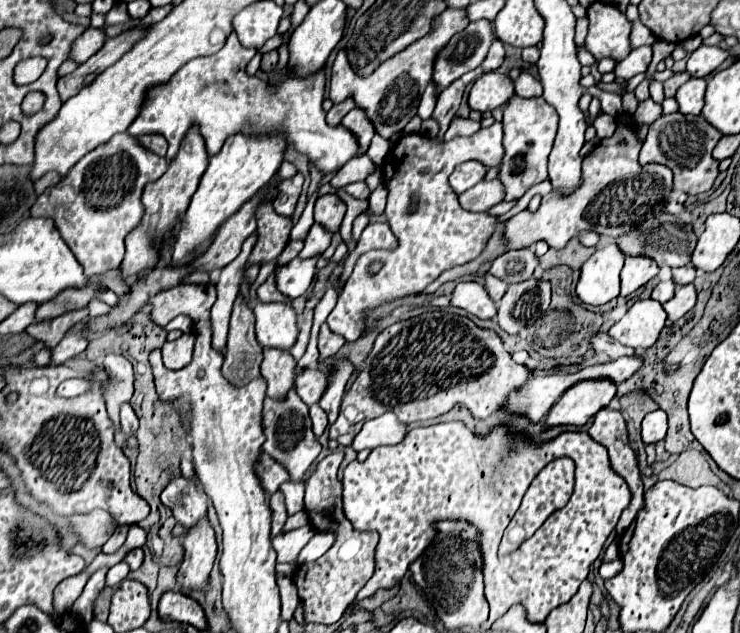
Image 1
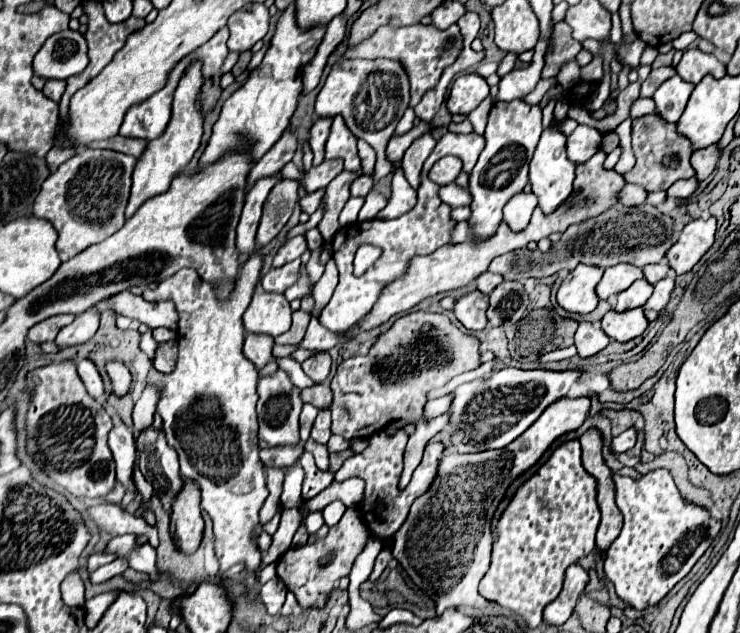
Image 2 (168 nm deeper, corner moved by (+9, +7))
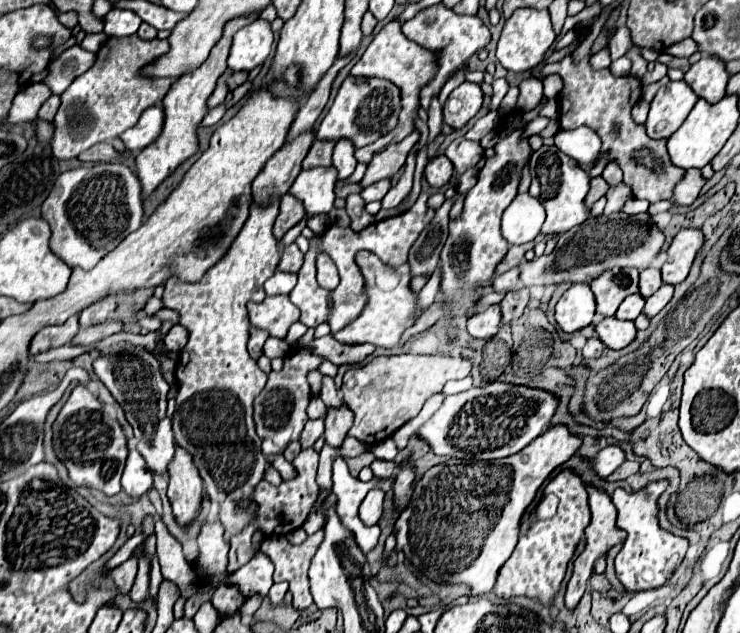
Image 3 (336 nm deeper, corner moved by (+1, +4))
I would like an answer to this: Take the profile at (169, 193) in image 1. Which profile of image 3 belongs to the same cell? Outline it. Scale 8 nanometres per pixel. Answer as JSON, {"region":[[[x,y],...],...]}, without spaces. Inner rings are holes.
{"region":[[[250,13],[250,15],[242,15],[242,17],[236,17],[236,19],[228,21],[224,25],[222,37],[212,47],[210,57],[198,69],[192,69],[192,71],[184,73],[178,81],[172,83],[170,91],[162,99],[162,109],[164,109],[164,127],[162,127],[162,133],[160,133],[160,137],[156,141],[152,141],[136,157],[136,169],[138,169],[138,179],[142,183],[142,195],[144,197],[148,197],[184,159],[188,159],[194,151],[198,151],[196,129],[198,129],[200,121],[204,119],[204,115],[208,113],[206,101],[212,95],[218,77],[226,71],[226,59],[228,59],[228,47],[232,45],[232,35],[240,27],[244,27],[244,25],[256,21],[256,19],[258,19],[258,13]]]}

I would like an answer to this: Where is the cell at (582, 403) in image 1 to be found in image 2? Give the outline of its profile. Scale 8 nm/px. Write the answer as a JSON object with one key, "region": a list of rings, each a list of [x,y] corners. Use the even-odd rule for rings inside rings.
{"region":[[[560,398],[520,438],[500,450],[478,454],[446,454],[440,462],[440,476],[432,488],[414,500],[406,522],[394,536],[392,556],[402,564],[412,582],[436,604],[438,616],[448,608],[496,606],[478,594],[480,572],[488,570],[492,532],[490,520],[508,484],[534,466],[546,448],[568,430],[582,426],[590,410],[590,398]]]}

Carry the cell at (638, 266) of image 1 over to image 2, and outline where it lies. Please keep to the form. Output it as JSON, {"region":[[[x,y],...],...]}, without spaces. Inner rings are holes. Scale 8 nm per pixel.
{"region":[[[628,262],[616,264],[612,268],[606,268],[606,272],[604,272],[604,276],[602,276],[600,284],[598,284],[598,296],[602,300],[606,300],[610,296],[616,296],[618,292],[626,290],[632,282],[636,282],[640,278],[644,278],[642,268],[632,266]]]}

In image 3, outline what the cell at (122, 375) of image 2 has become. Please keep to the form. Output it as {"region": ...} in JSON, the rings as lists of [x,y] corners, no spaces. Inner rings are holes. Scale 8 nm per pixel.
{"region":[[[132,347],[116,353],[102,353],[92,363],[92,369],[98,379],[108,387],[112,397],[120,403],[120,407],[126,411],[126,419],[134,429],[136,449],[148,463],[148,469],[166,477],[166,467],[168,461],[172,461],[176,445],[172,437],[172,423],[166,415],[166,395],[170,387],[162,377],[160,361],[146,347]]]}

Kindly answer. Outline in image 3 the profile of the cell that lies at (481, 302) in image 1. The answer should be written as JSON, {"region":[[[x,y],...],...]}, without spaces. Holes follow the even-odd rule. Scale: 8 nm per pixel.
{"region":[[[490,305],[486,311],[480,311],[480,315],[472,315],[468,319],[468,333],[478,339],[490,339],[498,333],[500,327],[500,307]]]}

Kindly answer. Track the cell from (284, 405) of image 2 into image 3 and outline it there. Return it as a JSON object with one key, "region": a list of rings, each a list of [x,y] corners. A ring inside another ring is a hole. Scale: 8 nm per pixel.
{"region":[[[322,337],[322,339],[312,339],[308,345],[304,347],[294,347],[290,349],[290,353],[284,357],[284,367],[282,371],[272,371],[268,375],[268,383],[262,389],[262,393],[254,399],[254,423],[256,423],[256,433],[262,439],[262,453],[264,455],[272,455],[272,453],[282,453],[284,447],[290,441],[298,441],[306,419],[306,407],[310,401],[310,385],[306,375],[310,371],[316,371],[320,367],[322,361],[330,359],[330,363],[338,363],[340,365],[358,365],[362,363],[368,355],[374,353],[376,347],[372,347],[370,343],[364,343],[360,347],[340,347],[340,343],[336,343],[336,339]]]}

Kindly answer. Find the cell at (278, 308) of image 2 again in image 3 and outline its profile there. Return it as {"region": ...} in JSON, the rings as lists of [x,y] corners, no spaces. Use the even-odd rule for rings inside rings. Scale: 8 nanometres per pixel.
{"region":[[[288,295],[266,297],[262,303],[250,303],[248,313],[254,327],[266,329],[270,337],[278,339],[284,339],[290,325],[300,317],[300,309],[288,299]]]}

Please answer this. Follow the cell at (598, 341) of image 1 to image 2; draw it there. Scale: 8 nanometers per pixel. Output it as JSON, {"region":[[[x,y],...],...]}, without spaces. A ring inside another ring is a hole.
{"region":[[[580,322],[578,330],[576,330],[578,356],[586,358],[586,356],[592,356],[592,354],[598,354],[608,344],[610,344],[610,338],[604,336],[604,332],[596,324],[592,324],[592,322]]]}

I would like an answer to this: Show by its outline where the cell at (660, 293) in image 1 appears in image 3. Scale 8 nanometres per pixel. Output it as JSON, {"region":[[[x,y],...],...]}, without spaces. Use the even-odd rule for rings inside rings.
{"region":[[[636,293],[636,295],[628,295],[622,303],[620,303],[620,307],[618,307],[618,311],[616,311],[616,319],[626,319],[626,321],[634,321],[640,313],[642,313],[642,309],[644,309],[644,299]]]}

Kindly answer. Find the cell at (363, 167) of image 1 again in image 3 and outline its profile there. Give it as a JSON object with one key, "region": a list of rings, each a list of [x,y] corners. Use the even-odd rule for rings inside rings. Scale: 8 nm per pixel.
{"region":[[[314,167],[300,171],[288,193],[304,205],[306,215],[328,214],[333,224],[349,227],[350,219],[344,209],[332,207],[336,198],[334,183],[334,167]]]}

